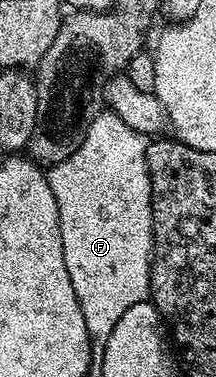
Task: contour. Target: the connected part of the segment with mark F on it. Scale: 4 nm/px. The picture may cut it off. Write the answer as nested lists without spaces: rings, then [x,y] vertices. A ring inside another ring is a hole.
[[[104,109],[92,121],[86,131],[81,145],[64,161],[53,164],[49,168],[48,178],[52,197],[56,197],[56,209],[60,217],[60,241],[64,249],[64,265],[68,265],[68,278],[72,281],[72,289],[76,289],[76,301],[80,301],[80,313],[84,313],[84,325],[88,325],[90,334],[90,354],[95,360],[101,361],[104,349],[108,345],[108,337],[112,337],[112,329],[116,329],[116,321],[132,309],[132,305],[144,303],[150,299],[150,262],[154,259],[154,222],[152,221],[152,197],[150,196],[150,170],[146,160],[147,136],[140,134],[132,125],[124,125],[115,111]]]

